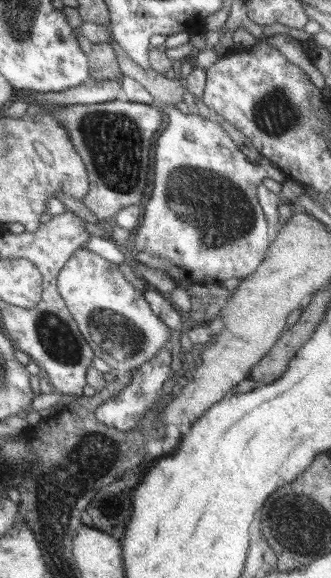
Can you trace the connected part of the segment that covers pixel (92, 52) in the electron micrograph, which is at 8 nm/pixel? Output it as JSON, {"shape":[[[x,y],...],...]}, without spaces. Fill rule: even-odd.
{"shape":[[[80,37],[81,49],[90,57],[90,74],[94,79],[119,80],[122,77],[121,67],[117,61],[116,49],[112,45],[89,42]]]}

